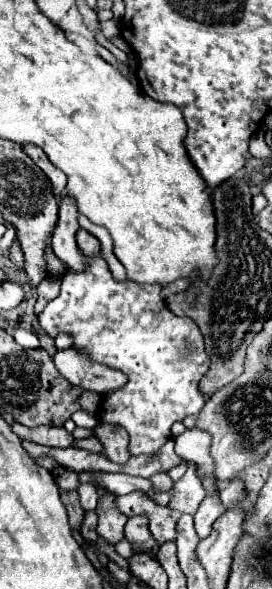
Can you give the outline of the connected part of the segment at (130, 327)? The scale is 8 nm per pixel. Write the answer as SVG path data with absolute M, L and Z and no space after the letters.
M103 256L87 258L89 268L79 274L65 274L61 284L61 294L51 300L45 310L39 314L41 328L55 338L59 332L73 334L73 346L85 352L91 360L111 366L127 374L129 382L103 396L101 420L115 422L131 432L129 452L131 456L153 454L171 438L171 424L183 420L187 414L199 414L205 398L199 392L199 380L205 376L209 368L209 356L203 348L203 336L199 328L189 318L173 316L173 312L165 306L159 292L161 286L141 286L137 282L117 282L107 268Z

